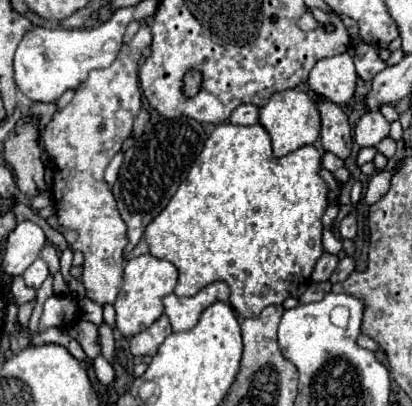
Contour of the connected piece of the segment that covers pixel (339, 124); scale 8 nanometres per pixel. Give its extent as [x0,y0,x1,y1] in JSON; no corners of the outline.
[318,101,352,159]

